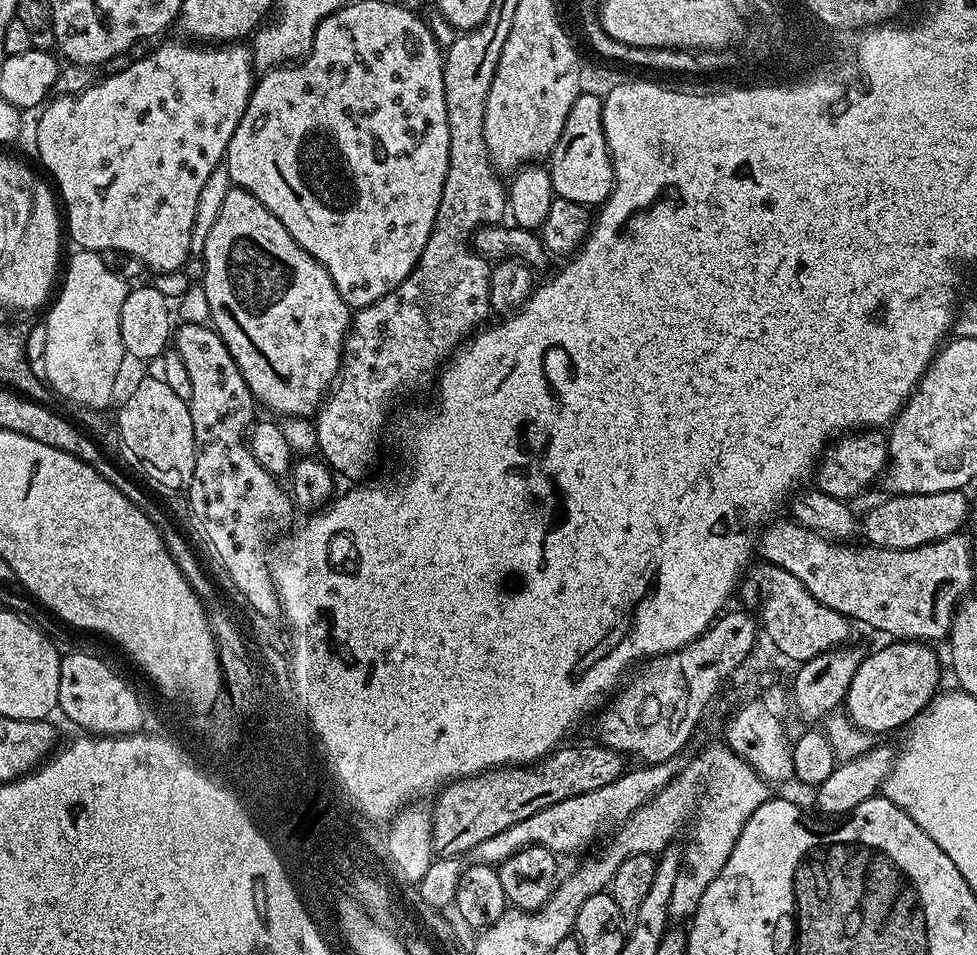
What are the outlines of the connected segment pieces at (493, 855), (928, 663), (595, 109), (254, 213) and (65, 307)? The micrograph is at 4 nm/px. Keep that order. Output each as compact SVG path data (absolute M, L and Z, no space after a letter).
M680 756L670 758L666 762L658 762L647 766L636 766L636 769L626 770L610 786L601 786L598 790L590 790L590 794L578 794L574 798L566 798L566 802L554 802L554 806L546 806L546 810L538 810L538 814L530 814L530 818L522 818L522 822L514 822L502 834L494 834L494 838L486 838L486 842L478 842L470 853L471 859L477 864L491 864L499 866L514 854L518 854L523 848L531 848L534 844L540 844L557 854L563 852L580 852L588 848L603 832L611 833L613 829L624 823L633 816L636 811L654 794L658 794L668 785L677 774L680 773L682 760Z
M897 640L877 652L868 652L855 671L843 701L848 719L869 734L911 725L938 695L940 660L932 648L935 647L918 640Z
M586 93L576 97L574 106L570 106L566 126L552 148L550 171L553 190L559 199L600 206L612 193L616 171L612 168L612 155L604 133L604 101L601 97Z
M229 187L226 198L222 198L222 210L218 210L218 218L214 218L214 226L206 229L206 235L208 237L204 240L204 281L202 281L202 287L208 303L208 319L211 327L215 328L216 333L222 338L222 342L226 342L226 350L230 350L238 370L242 370L242 378L246 378L246 386L250 386L253 397L263 407L265 404L270 411L277 412L277 414L272 413L277 417L315 417L325 396L333 387L340 370L340 361L344 355L344 340L348 337L350 327L348 304L342 298L342 294L338 294L336 284L330 278L327 270L309 252L302 250L298 246L298 242L294 242L294 238L288 233L286 226L282 226L282 222L278 222L278 218L274 218L274 214L270 214L270 210L266 210L266 206L262 206L262 202L258 202L258 198L254 198L254 194L250 194L245 188Z
M76 250L76 253L68 260L68 269L63 269L62 278L64 274L64 285L55 293L54 299L51 301L50 307L52 309L48 312L48 321L44 324L44 372L42 368L42 376L46 381L47 387L52 388L60 396L65 396L68 399L69 405L81 404L87 408L98 408L101 410L107 409L107 404L112 400L112 391L116 388L116 379L120 376L120 367L126 361L126 353L122 346L122 330L118 330L118 318L122 315L122 302L126 302L126 294L130 291L129 281L123 280L118 274L114 274L114 270L110 270L110 266L106 266L104 257L96 250Z

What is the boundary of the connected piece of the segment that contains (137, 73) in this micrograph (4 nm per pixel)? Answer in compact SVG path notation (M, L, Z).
M184 42L188 44L164 44L161 46L157 52L152 52L149 56L144 56L141 60L136 60L133 64L128 64L125 66L121 72L116 72L113 76L108 76L105 80L102 78L97 79L95 83L89 85L84 92L79 95L57 95L55 99L51 102L45 103L43 105L42 111L39 113L40 121L36 124L36 152L40 155L40 160L42 163L48 167L48 172L50 175L56 179L54 181L55 187L58 189L59 199L62 201L63 211L66 213L68 211L68 218L66 214L66 232L72 235L72 240L76 243L76 246L99 246L101 249L113 248L114 250L122 250L126 254L130 254L134 258L138 258L142 263L144 263L145 269L151 270L152 268L156 272L176 272L184 263L188 260L188 251L192 248L192 231L198 228L198 217L196 211L200 205L200 195L204 193L204 187L208 185L208 179L213 170L221 167L222 161L225 159L228 143L230 138L234 134L234 130L238 130L238 122L242 118L242 114L246 110L248 105L248 100L252 97L252 90L254 87L254 65L252 62L252 53L250 51L249 45L244 42L225 42L219 46L197 46L192 42Z

